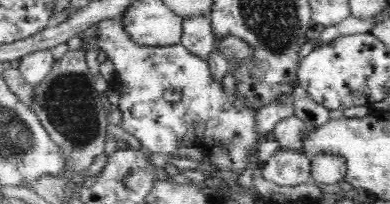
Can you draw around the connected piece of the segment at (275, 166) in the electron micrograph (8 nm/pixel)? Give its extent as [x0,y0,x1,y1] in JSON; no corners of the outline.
[262,148,311,186]

